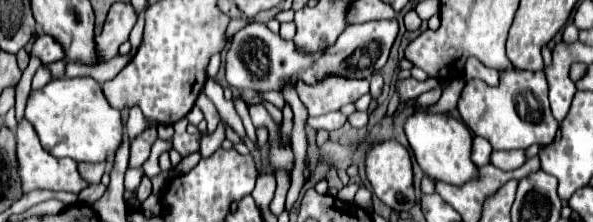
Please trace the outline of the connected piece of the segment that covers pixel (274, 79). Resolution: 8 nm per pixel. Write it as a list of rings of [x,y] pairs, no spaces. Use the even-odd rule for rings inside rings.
[[[398,16],[394,20],[376,20],[366,24],[352,24],[348,26],[334,46],[318,54],[302,54],[294,48],[294,42],[282,40],[278,34],[270,32],[264,24],[248,24],[240,32],[234,34],[226,50],[226,80],[232,88],[238,90],[254,90],[254,92],[268,92],[268,90],[282,90],[286,82],[296,82],[302,78],[304,82],[312,84],[314,80],[326,74],[342,74],[350,78],[370,78],[376,74],[388,60],[390,48],[398,36]]]

